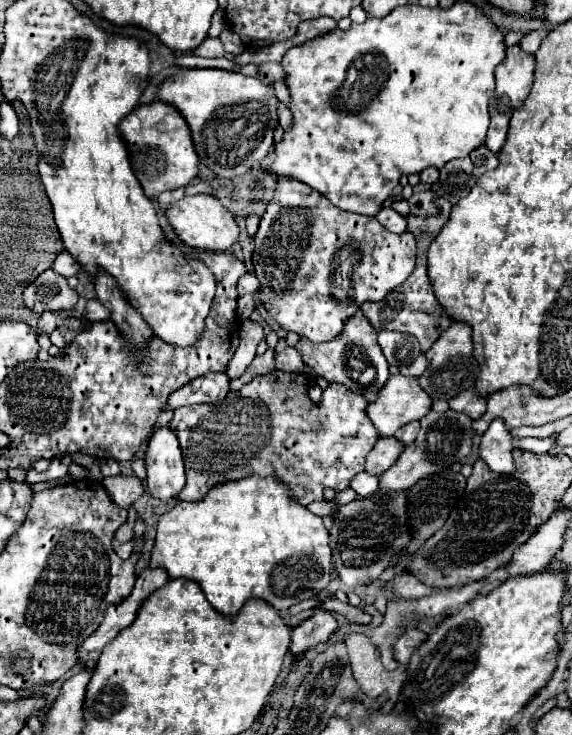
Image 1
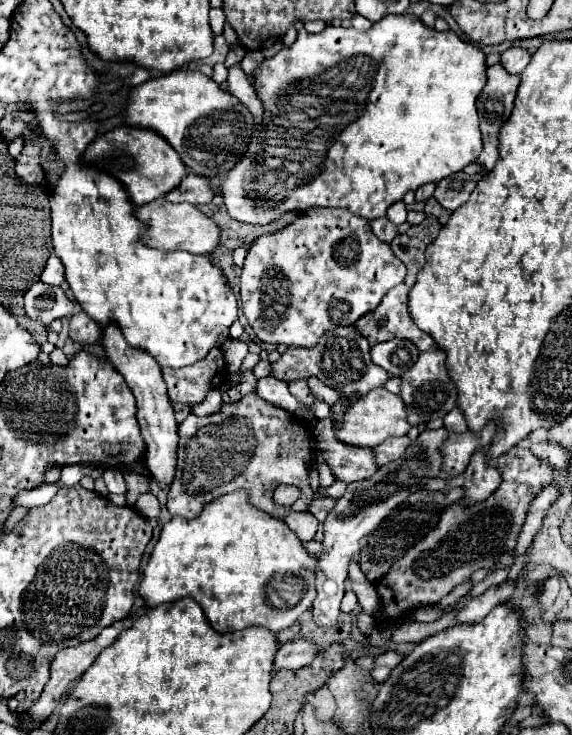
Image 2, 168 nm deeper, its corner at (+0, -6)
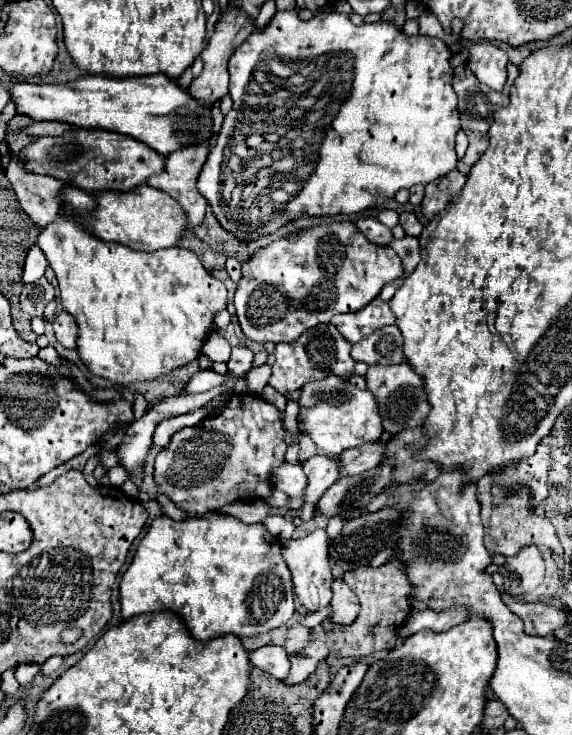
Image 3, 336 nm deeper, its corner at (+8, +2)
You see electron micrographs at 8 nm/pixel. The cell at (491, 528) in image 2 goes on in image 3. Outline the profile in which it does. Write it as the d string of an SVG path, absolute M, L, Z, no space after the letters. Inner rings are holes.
M389 561L377 569L361 565L359 569L347 571L343 575L343 581L351 587L351 591L361 601L361 611L359 611L357 619L351 625L347 625L345 629L325 629L325 627L317 625L311 631L309 645L289 657L291 669L289 669L289 677L283 679L283 683L303 683L315 671L317 663L321 659L327 659L329 655L361 659L375 651L383 651L383 649L389 651L397 645L395 629L405 621L407 613L411 611L411 599L409 599L411 585L407 583L403 565L399 561Z

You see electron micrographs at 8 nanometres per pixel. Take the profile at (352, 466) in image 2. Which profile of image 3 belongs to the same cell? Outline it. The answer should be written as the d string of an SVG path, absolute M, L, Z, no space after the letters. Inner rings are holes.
M311 457L303 465L305 477L307 477L307 487L305 487L305 501L303 507L297 511L295 517L301 521L313 519L315 503L319 497L339 479L339 459L329 459L329 457Z

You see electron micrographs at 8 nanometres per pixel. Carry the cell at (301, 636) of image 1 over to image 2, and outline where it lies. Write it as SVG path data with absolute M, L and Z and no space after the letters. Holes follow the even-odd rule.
M297 637L289 643L283 643L275 655L275 671L279 669L301 669L309 665L319 655L319 645L313 639Z

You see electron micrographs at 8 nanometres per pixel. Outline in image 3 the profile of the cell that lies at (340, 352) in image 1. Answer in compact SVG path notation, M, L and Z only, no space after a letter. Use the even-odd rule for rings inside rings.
M327 323L327 325L311 327L295 343L275 345L275 353L273 353L275 363L273 363L273 375L269 379L269 385L279 393L287 393L287 391L297 391L305 381L323 379L327 377L327 373L335 373L347 379L355 365L349 351L351 351L351 343L339 337L339 331L335 329L335 325Z

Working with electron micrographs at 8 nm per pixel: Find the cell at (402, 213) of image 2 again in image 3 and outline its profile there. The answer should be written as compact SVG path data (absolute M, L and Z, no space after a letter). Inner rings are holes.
M383 209L377 219L379 219L383 225L387 225L389 229L393 229L393 227L399 223L399 215L397 215L397 211L393 211L393 209Z

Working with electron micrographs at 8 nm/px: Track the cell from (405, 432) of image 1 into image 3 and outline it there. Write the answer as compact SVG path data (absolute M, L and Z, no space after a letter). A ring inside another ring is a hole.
M375 441L371 445L359 445L355 449L347 449L339 455L339 477L359 475L363 471L379 465L383 457L383 443Z

